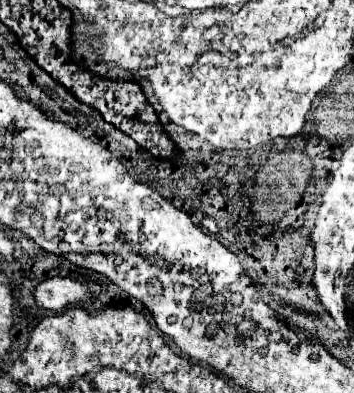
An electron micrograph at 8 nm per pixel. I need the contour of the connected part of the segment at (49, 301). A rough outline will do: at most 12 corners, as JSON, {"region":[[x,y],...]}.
{"region":[[60,276],[40,282],[32,296],[40,308],[60,312],[88,300],[80,282]]}

